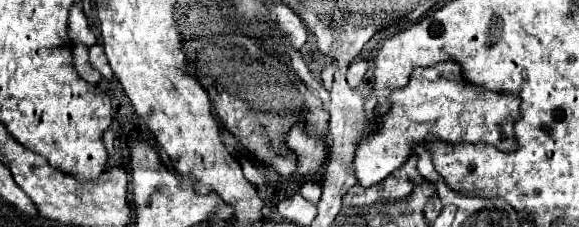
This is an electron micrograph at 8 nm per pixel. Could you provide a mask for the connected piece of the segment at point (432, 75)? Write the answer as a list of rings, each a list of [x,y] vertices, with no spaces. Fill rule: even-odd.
[[[441,62],[433,68],[415,68],[409,84],[389,94],[389,112],[379,114],[371,132],[357,140],[351,168],[361,186],[371,186],[387,178],[393,170],[413,156],[415,146],[427,136],[441,138],[445,144],[491,144],[503,152],[515,150],[513,124],[521,116],[521,98],[503,92],[489,92],[463,80],[457,62]],[[383,124],[383,126],[381,126]]]

